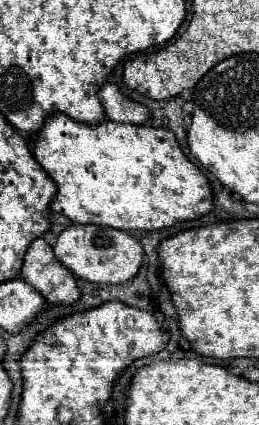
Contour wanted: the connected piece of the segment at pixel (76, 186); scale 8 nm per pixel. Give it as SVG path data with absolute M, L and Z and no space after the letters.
M58 112L58 114L52 114L50 118L44 120L44 126L34 134L34 158L36 162L48 172L48 176L56 182L56 196L50 204L52 212L60 212L64 214L66 218L70 218L74 224L102 224L102 226L112 226L112 228L118 228L118 230L160 230L160 228L166 228L166 226L172 226L176 224L178 220L194 220L198 216L204 216L212 210L212 190L208 186L208 180L204 178L204 174L182 154L174 134L166 128L154 128L154 126L146 126L146 124L120 124L120 122L110 122L110 120L104 120L100 124L82 124L82 122L76 122L72 118L68 118L66 114Z

